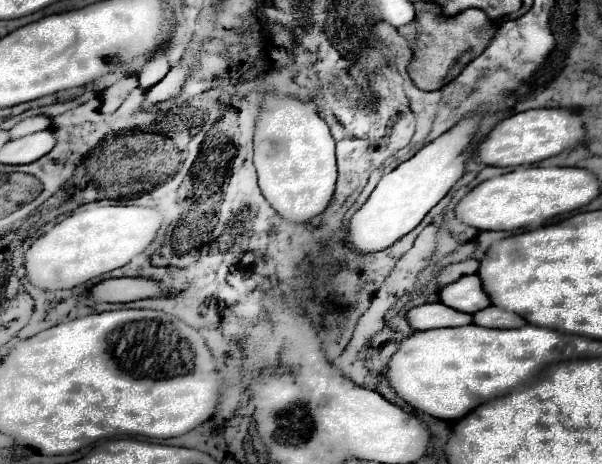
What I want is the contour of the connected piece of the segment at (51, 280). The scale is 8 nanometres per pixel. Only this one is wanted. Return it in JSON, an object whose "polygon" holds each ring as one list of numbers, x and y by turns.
{"polygon":[[84,204,38,238,32,238,24,252,26,280,40,290,68,290,86,284,128,264,128,260,148,248,160,228,162,216,152,208]]}

